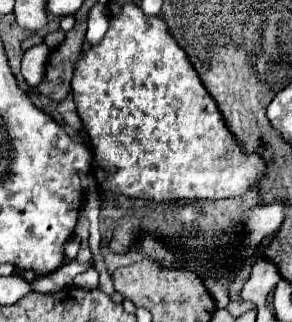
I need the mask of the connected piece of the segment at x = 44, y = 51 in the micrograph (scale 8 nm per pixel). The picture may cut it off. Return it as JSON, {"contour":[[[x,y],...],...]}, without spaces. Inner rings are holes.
{"contour":[[[43,42],[28,49],[22,60],[22,76],[30,86],[38,86],[42,76],[45,74],[45,67],[50,49]]]}

